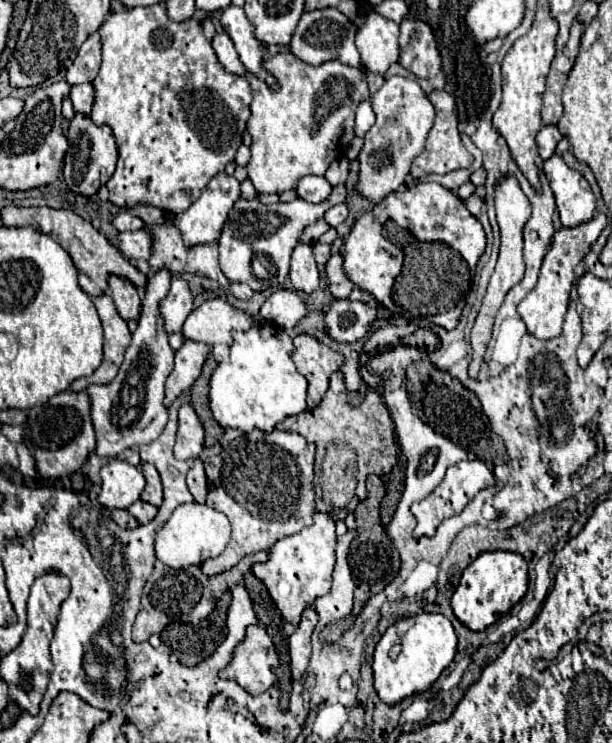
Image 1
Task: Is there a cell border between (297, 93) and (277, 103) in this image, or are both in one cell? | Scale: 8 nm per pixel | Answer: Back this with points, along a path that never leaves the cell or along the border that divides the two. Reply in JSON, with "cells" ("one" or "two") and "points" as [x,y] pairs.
{"cells":"one","points":[[287,99]]}

